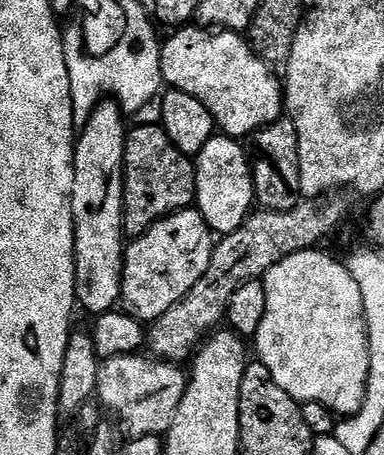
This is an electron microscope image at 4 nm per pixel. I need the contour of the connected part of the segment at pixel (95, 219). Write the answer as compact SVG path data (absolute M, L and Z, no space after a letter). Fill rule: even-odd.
M101 101L90 121L79 132L74 153L74 189L72 190L72 219L76 222L76 301L92 317L104 315L121 302L120 290L124 276L124 127L125 112L115 101Z

